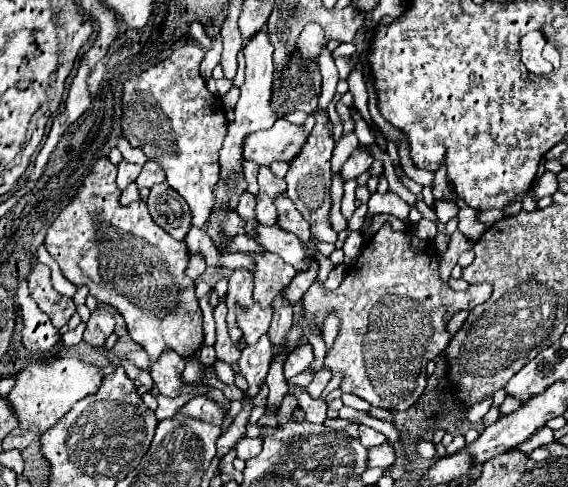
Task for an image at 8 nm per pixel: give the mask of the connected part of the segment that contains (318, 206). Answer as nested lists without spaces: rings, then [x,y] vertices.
[[[326,115],[316,117],[316,127],[310,133],[308,141],[302,145],[298,155],[290,161],[290,169],[286,173],[288,183],[288,197],[294,201],[296,209],[304,215],[304,219],[310,223],[310,231],[318,241],[334,243],[336,233],[332,231],[328,223],[328,211],[330,211],[330,157],[334,149],[332,133],[326,129]]]

